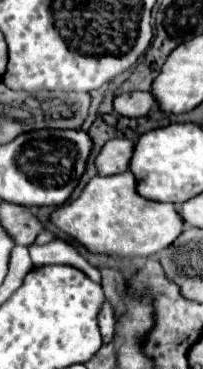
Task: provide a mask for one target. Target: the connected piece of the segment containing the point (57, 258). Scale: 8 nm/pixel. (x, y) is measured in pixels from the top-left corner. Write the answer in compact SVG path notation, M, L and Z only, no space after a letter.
M52 240L44 246L32 244L28 248L32 264L34 266L50 266L50 264L62 264L62 266L74 266L78 270L82 270L90 280L100 282L100 272L98 268L94 268L80 252L74 244L66 242L66 240Z

